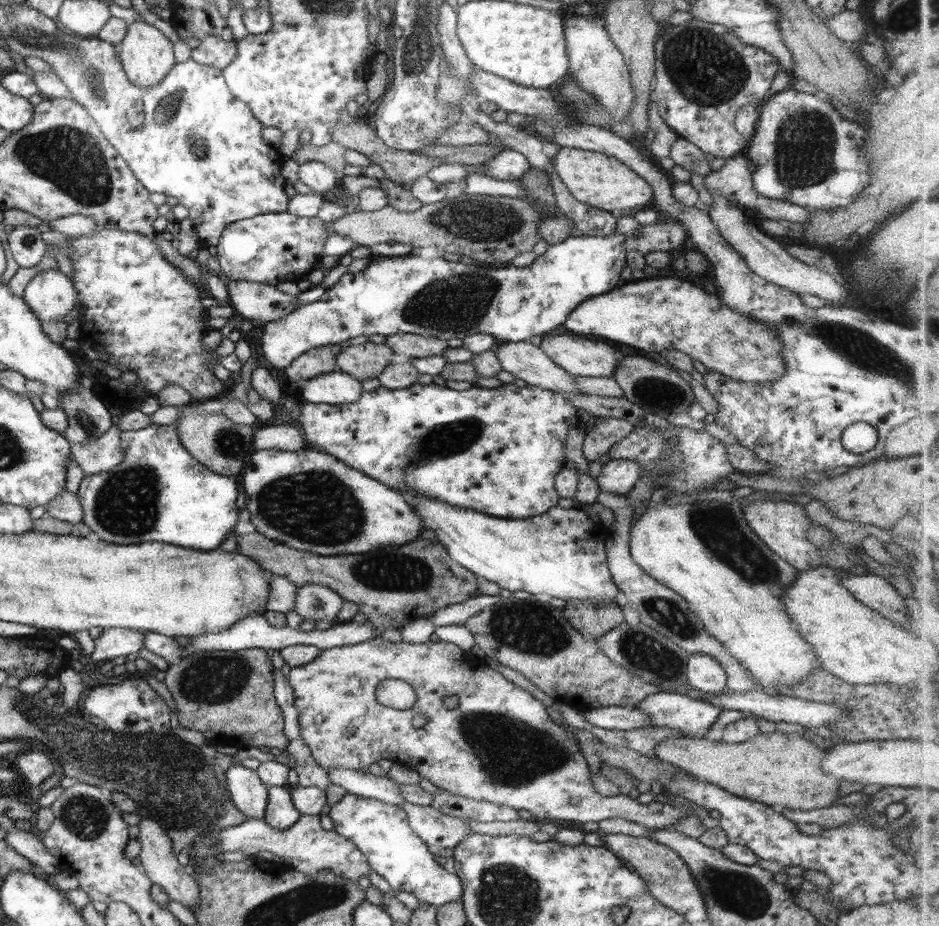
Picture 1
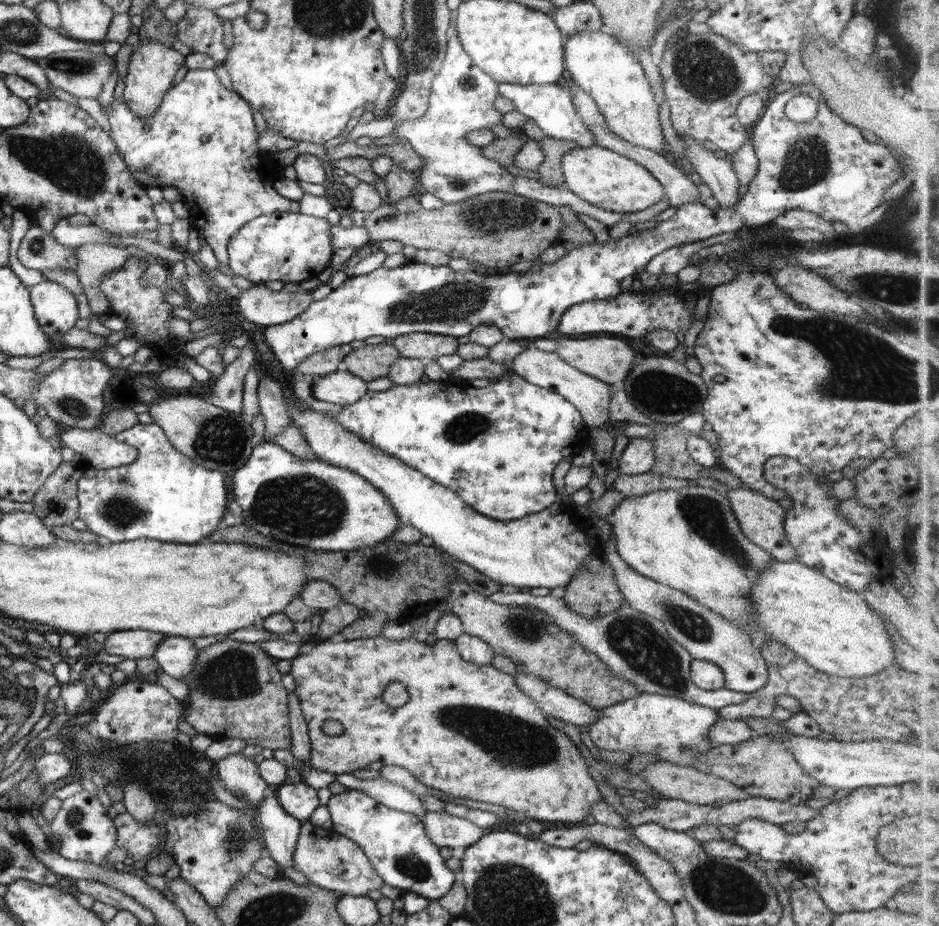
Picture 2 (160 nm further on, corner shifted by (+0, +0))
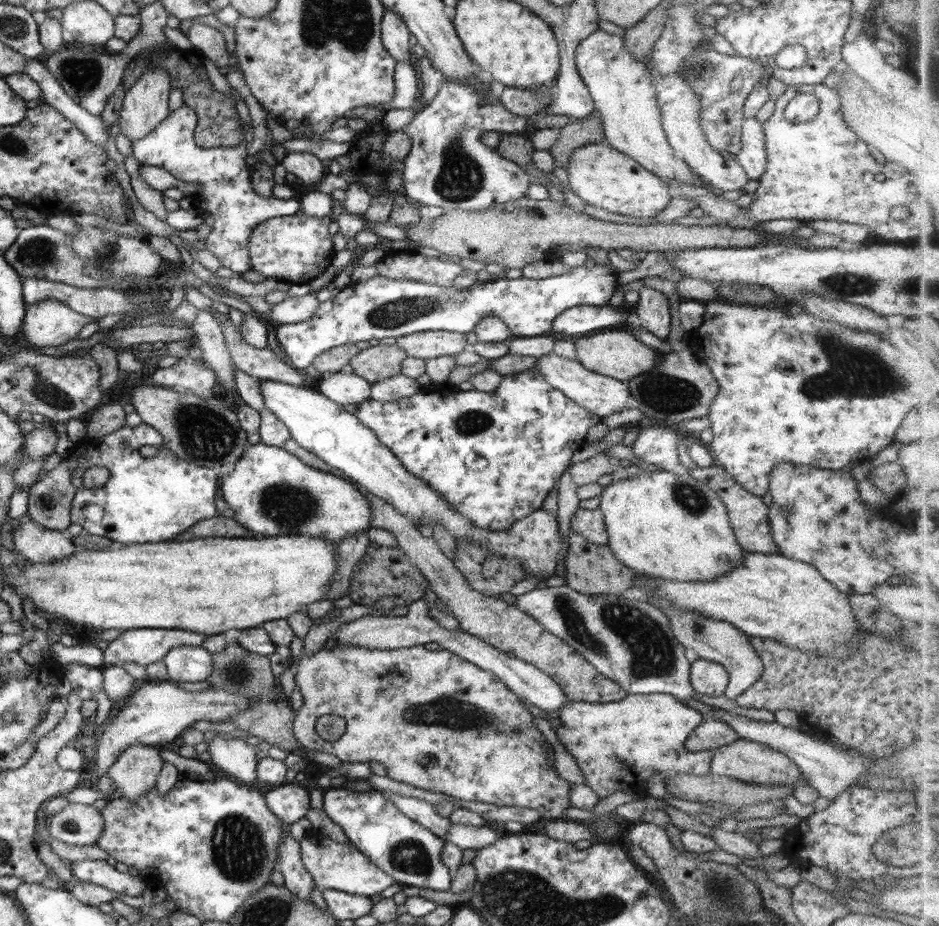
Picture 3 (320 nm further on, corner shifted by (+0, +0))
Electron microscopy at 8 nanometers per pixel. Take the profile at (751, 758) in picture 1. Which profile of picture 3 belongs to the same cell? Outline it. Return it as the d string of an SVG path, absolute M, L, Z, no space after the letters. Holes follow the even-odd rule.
M738 738L730 744L715 748L710 763L712 774L727 776L752 784L795 785L804 776L800 769L785 754L772 750L765 744Z

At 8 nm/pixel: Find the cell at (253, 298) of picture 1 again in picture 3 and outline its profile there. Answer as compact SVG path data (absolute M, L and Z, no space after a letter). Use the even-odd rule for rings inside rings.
M312 291L302 297L288 297L280 303L270 304L272 311L270 311L270 314L262 316L278 325L298 324L312 318L319 308L319 303L317 296Z

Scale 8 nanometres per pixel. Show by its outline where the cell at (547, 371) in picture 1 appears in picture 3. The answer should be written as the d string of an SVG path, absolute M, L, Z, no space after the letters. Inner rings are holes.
M553 352L539 357L536 370L556 390L561 390L570 400L577 402L582 408L593 412L596 416L612 415L632 405L632 394L627 382L596 374L574 359L560 357Z

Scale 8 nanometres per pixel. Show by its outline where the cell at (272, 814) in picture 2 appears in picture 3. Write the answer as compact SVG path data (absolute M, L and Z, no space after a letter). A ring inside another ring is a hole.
M283 823L283 840L278 845L275 870L284 876L284 889L302 900L310 900L315 884L301 859L300 843L288 835L290 824Z

